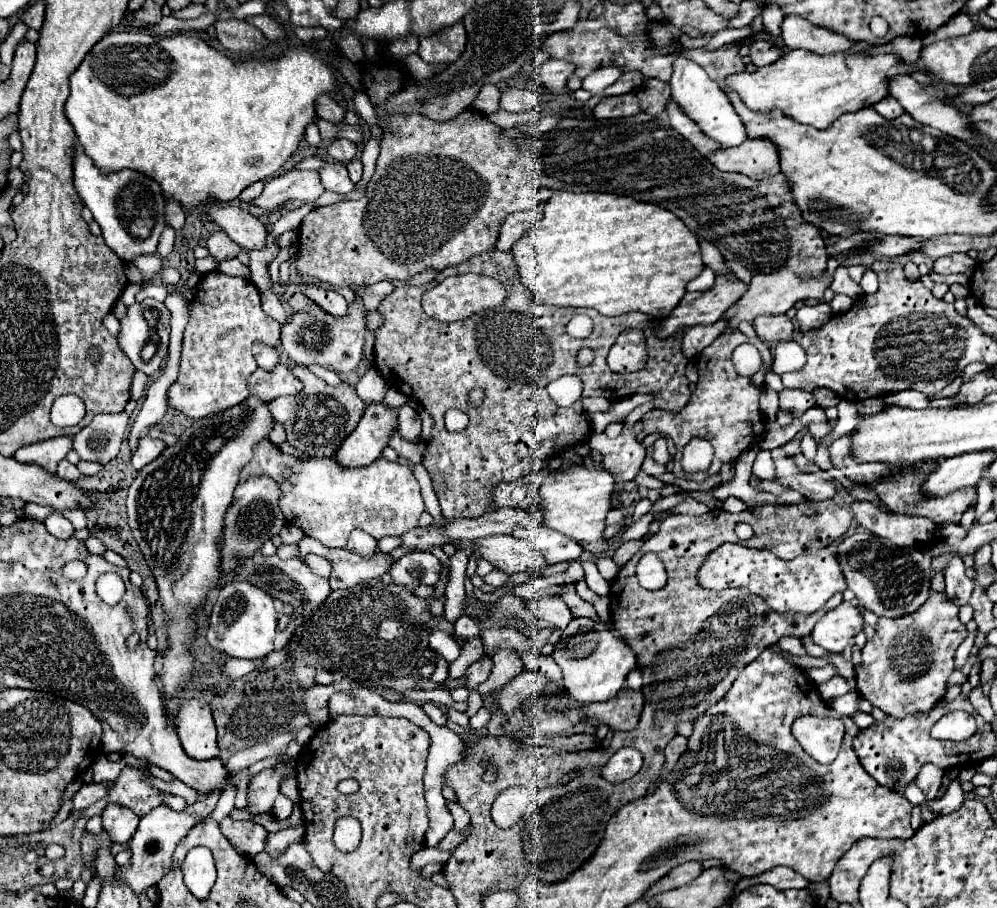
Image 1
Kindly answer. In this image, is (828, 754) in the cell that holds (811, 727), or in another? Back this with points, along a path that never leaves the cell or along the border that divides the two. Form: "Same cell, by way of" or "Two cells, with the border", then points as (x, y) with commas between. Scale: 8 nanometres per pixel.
Same cell, by way of (820, 741)

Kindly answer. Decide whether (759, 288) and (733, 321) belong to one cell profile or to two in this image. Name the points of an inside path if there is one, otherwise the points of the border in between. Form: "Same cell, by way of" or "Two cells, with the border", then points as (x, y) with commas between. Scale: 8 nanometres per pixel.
Same cell, by way of (750, 305)

